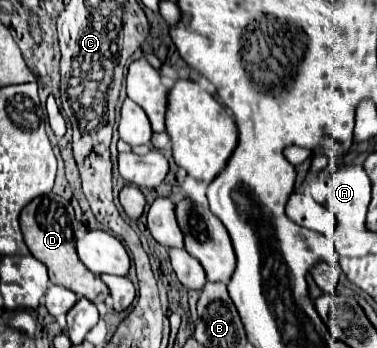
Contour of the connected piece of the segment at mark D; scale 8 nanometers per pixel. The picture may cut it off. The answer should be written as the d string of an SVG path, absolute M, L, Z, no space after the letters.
M57 194L39 196L21 210L19 224L21 224L21 232L23 232L27 248L39 262L47 266L49 278L53 284L65 286L73 290L75 294L89 298L93 304L105 302L105 298L109 296L109 288L101 282L101 278L89 272L83 262L79 262L79 256L75 252L75 236L73 236L75 214L73 214L73 206L69 204L69 200Z

